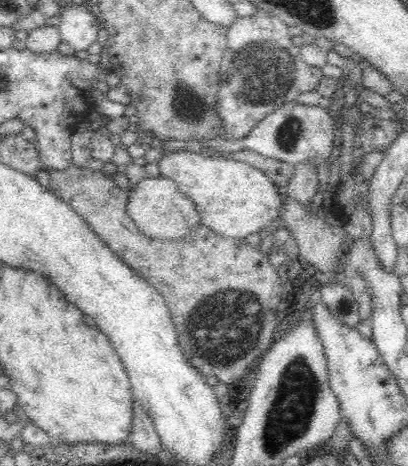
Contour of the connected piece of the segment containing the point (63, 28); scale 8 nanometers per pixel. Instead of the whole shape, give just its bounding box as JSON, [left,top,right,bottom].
[56,6,100,52]

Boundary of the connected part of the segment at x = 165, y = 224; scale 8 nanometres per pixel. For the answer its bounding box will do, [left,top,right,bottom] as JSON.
[128,178,200,240]

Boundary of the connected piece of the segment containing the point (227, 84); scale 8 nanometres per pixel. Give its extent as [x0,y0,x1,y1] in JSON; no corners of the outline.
[220,10,324,140]

